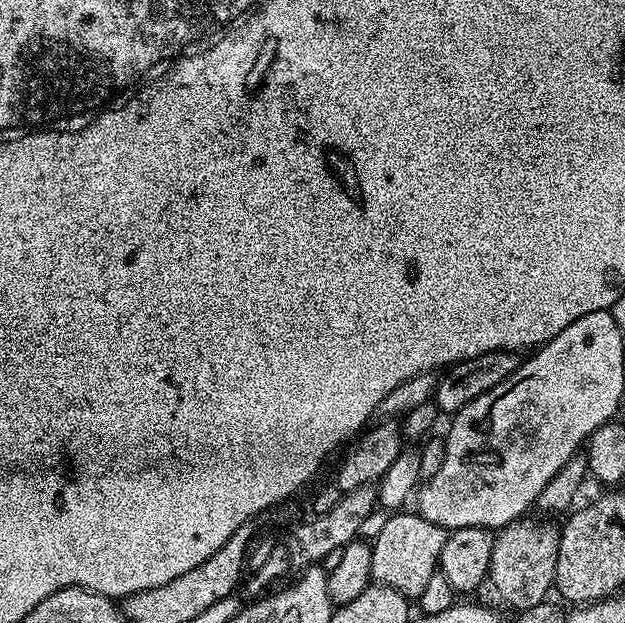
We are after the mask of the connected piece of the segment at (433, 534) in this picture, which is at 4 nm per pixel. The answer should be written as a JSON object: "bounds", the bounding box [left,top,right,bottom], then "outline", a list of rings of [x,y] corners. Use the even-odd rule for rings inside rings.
{"bounds":[371,510,446,598],"outline":[[[401,510],[390,516],[393,517],[378,530],[377,537],[372,537],[371,540],[373,580],[402,592],[406,598],[419,598],[426,589],[431,574],[439,571],[446,529],[435,522],[427,522],[427,518],[413,510]]]}

